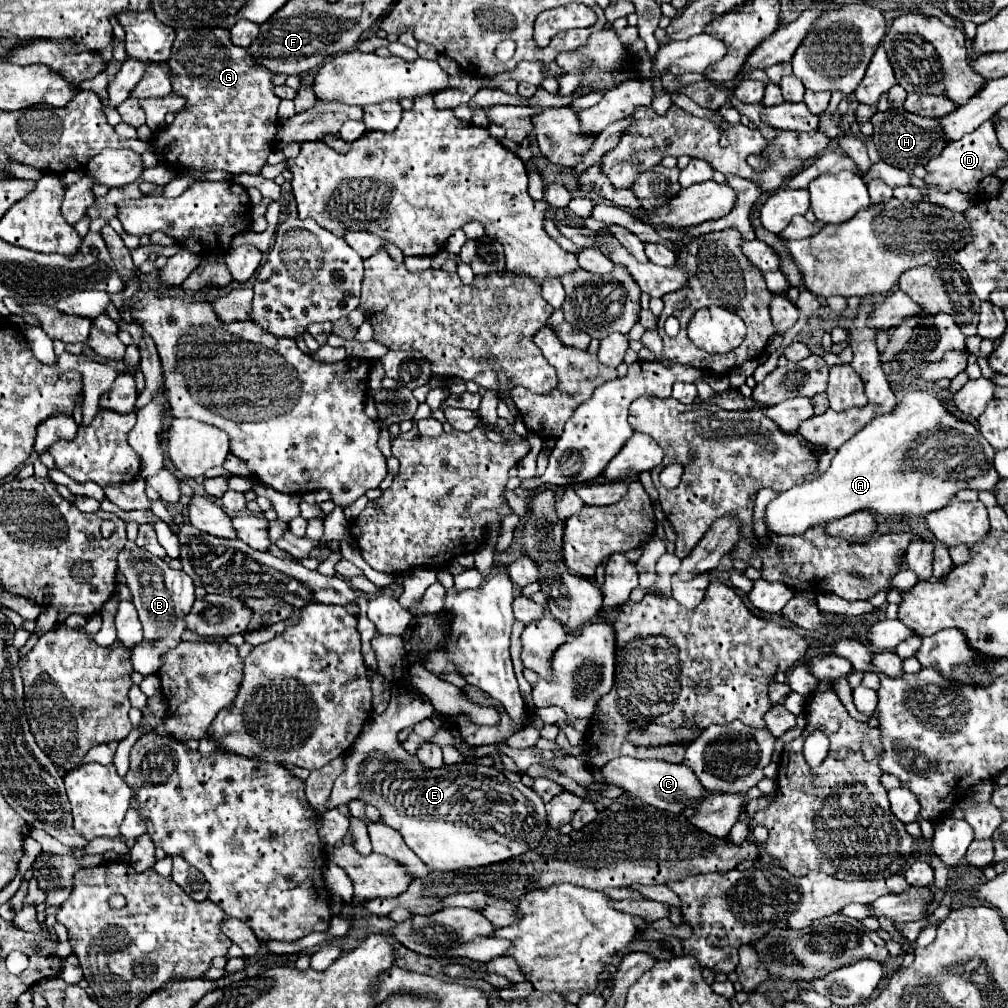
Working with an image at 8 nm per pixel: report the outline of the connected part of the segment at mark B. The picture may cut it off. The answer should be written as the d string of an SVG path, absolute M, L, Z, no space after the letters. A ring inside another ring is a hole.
M127 542L123 546L123 550L117 556L117 566L119 566L119 572L125 576L125 582L133 594L133 604L139 612L139 620L145 632L143 636L145 642L135 646L131 652L133 670L143 676L157 674L157 670L163 664L161 660L163 652L175 646L181 640L181 634L185 632L183 616L191 610L191 604L195 602L195 596L193 596L195 586L183 570L173 570L163 558L149 554L145 548L139 548L135 542ZM151 640L157 640L157 642L151 644Z

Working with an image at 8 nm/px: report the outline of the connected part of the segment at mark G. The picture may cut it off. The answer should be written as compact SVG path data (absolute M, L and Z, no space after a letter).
M189 28L189 30L179 30L177 32L177 38L173 42L173 48L171 48L171 58L165 62L169 72L171 72L171 84L173 84L173 92L177 96L183 96L187 100L185 108L177 112L173 124L161 128L155 136L155 142L153 144L165 144L165 154L161 154L163 162L167 166L171 166L173 170L179 170L179 168L189 168L189 170L199 170L199 172L209 172L209 170L225 170L225 172L231 172L231 174L241 174L241 172L249 172L249 174L261 174L261 168L265 166L267 162L267 156L271 150L275 150L275 134L277 134L277 124L279 124L279 116L277 116L277 108L279 108L279 102L281 98L275 96L273 88L273 78L277 76L275 72L267 70L265 66L261 66L249 52L247 48L241 48L241 46L235 46L231 40L231 34L229 30L223 30L223 28Z

